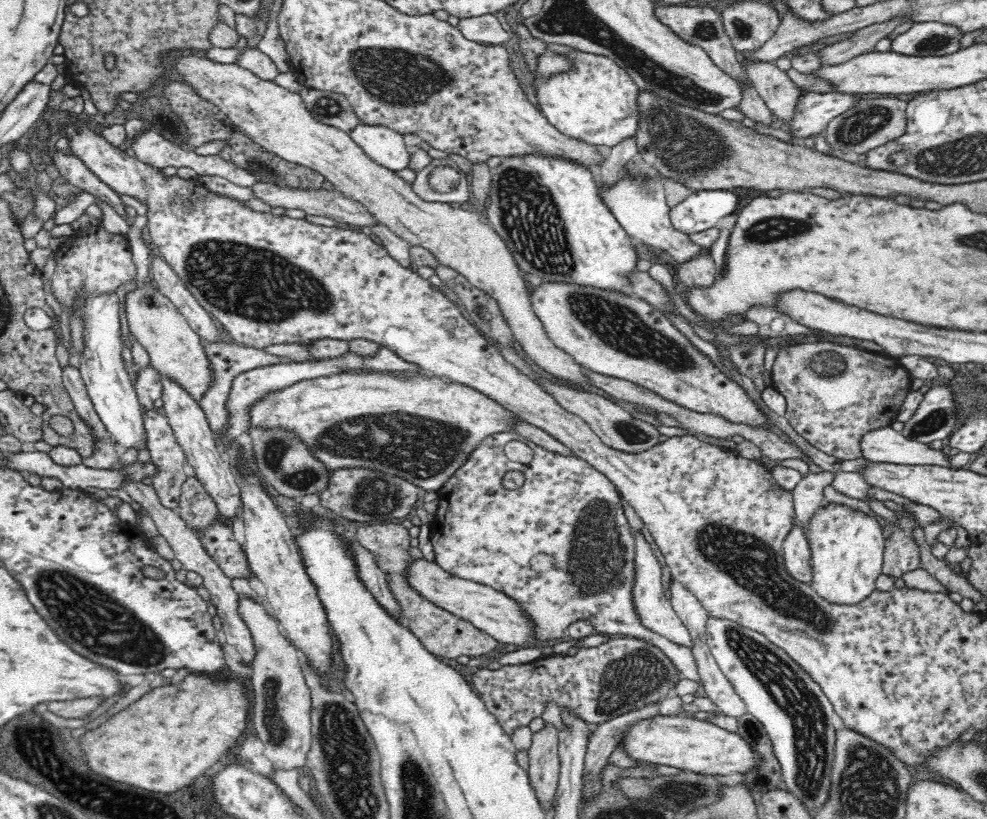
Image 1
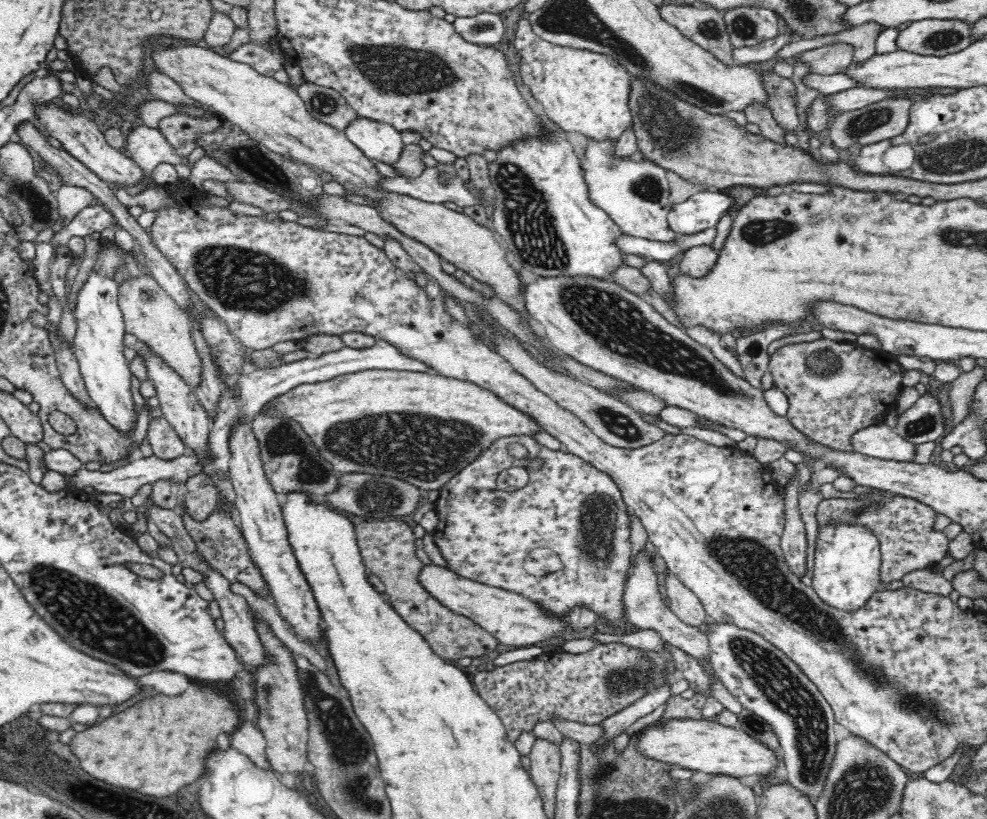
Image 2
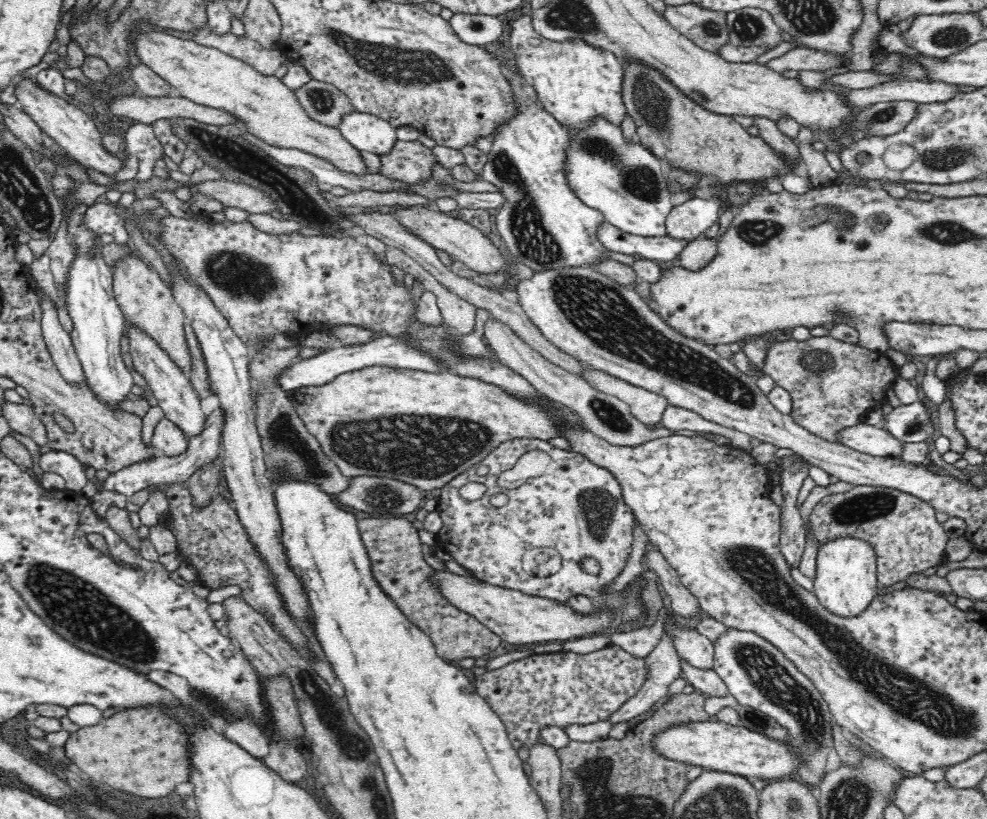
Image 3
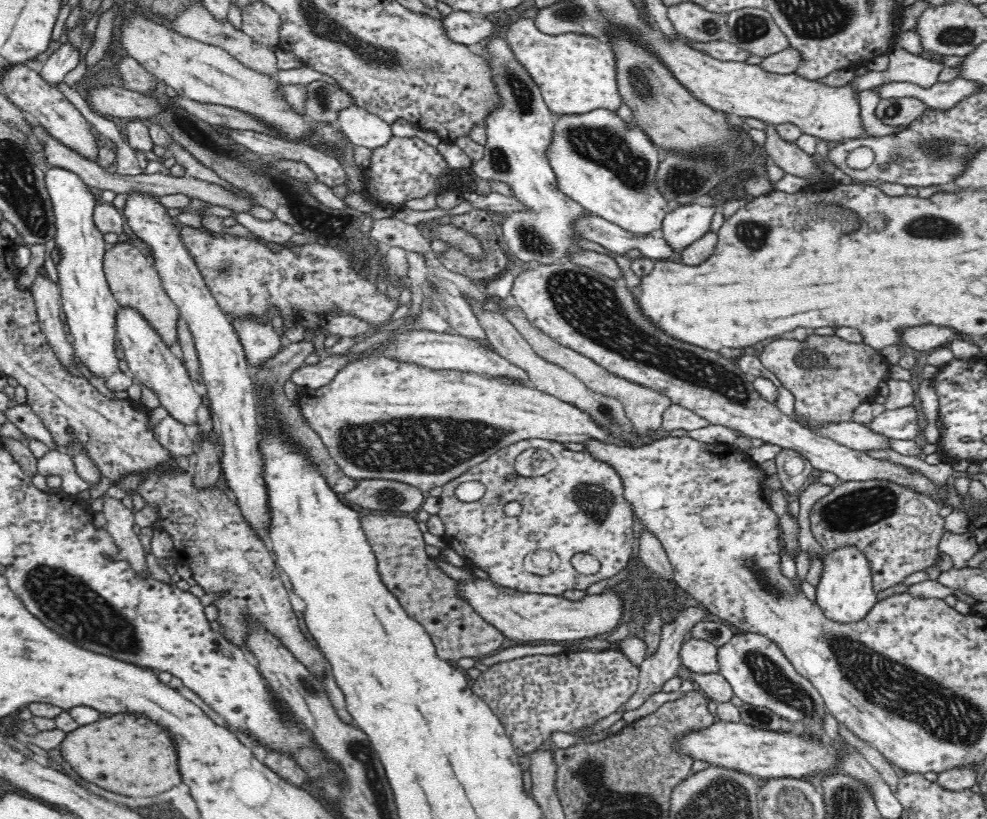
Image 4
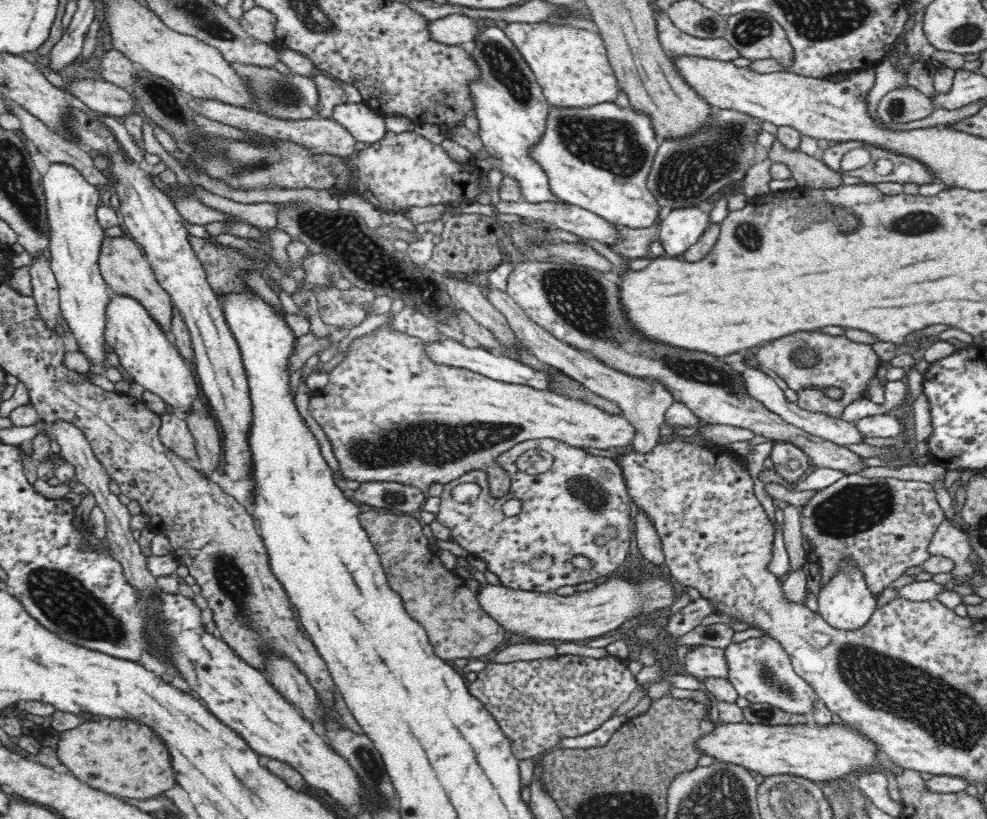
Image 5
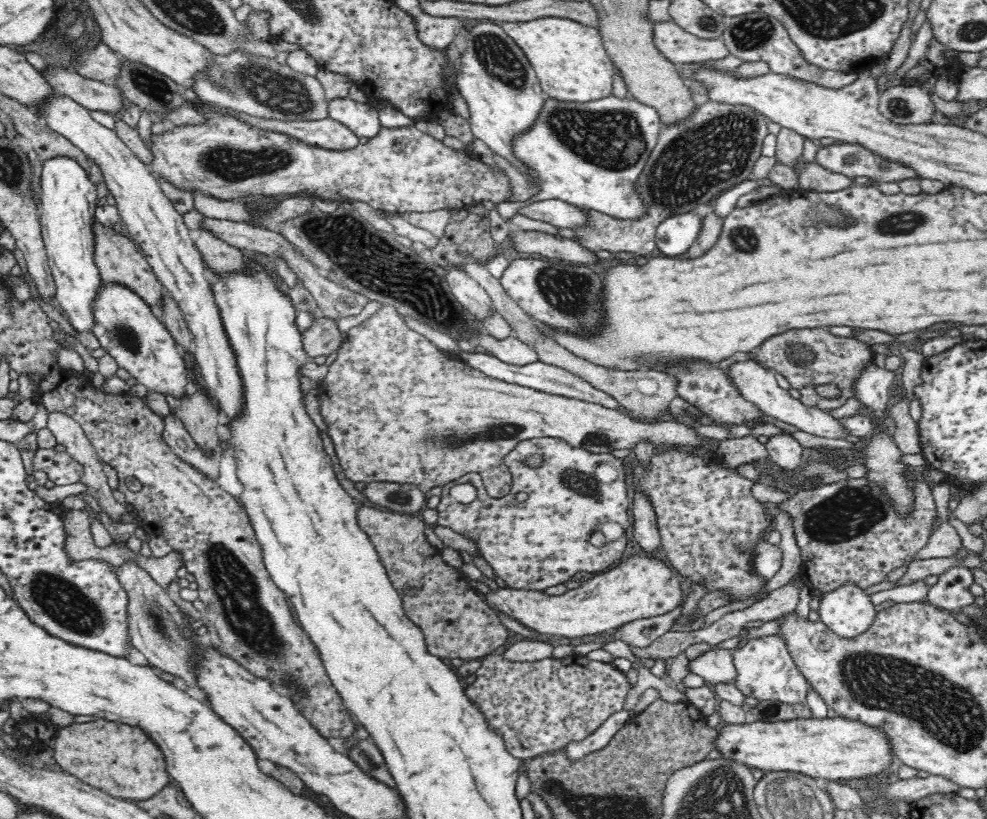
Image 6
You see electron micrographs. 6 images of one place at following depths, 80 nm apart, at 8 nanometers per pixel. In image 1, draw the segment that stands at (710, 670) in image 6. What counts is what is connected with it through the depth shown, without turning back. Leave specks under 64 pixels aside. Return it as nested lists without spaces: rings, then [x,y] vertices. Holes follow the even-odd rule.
[[[633,534],[635,538],[635,560],[634,560],[634,586],[632,586],[632,603],[634,603],[634,611],[640,619],[642,626],[656,632],[678,645],[686,646],[687,649],[693,647],[692,635],[681,618],[672,608],[670,601],[666,598],[664,588],[662,588],[662,568],[654,557],[652,546],[643,538],[643,534]]]

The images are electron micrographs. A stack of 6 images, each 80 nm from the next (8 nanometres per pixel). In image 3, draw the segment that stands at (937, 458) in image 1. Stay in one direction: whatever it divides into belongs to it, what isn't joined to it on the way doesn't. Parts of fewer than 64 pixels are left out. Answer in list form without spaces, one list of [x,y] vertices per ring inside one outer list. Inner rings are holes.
[[[876,422],[848,426],[839,431],[838,437],[838,443],[874,457],[898,458],[902,454],[903,442],[893,438]]]

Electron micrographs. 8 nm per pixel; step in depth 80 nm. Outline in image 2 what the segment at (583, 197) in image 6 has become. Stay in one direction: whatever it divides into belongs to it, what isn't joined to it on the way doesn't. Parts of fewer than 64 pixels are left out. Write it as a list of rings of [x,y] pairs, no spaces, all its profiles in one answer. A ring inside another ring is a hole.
[[[592,136],[586,138],[587,145],[584,156],[580,158],[580,167],[590,202],[608,213],[624,234],[664,242],[674,240],[676,234],[670,229],[667,221],[667,214],[673,205],[669,201],[667,170],[648,160],[643,154],[639,160],[616,155],[617,140],[612,140],[612,136],[604,136],[604,140],[596,140]]]

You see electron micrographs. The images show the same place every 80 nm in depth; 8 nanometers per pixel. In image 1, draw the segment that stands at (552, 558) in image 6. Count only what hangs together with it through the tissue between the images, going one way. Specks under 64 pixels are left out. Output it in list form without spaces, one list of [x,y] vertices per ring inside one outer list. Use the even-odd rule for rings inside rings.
[[[502,432],[484,440],[473,450],[466,464],[437,491],[437,510],[430,524],[435,561],[451,575],[496,588],[517,600],[535,624],[533,640],[544,642],[566,638],[568,626],[583,618],[594,625],[598,634],[610,637],[626,634],[627,637],[649,641],[674,663],[685,679],[701,682],[693,652],[642,626],[634,611],[630,594],[634,586],[635,538],[624,515],[616,485],[588,462],[574,455],[549,452],[530,440],[525,440],[525,443],[534,451],[532,461],[529,464],[511,462],[504,453],[504,446],[513,440],[522,440],[522,436],[515,432]],[[512,470],[525,474],[525,488],[502,488],[500,480]],[[534,552],[546,552],[558,558],[558,578],[540,578],[540,574],[530,567]]]

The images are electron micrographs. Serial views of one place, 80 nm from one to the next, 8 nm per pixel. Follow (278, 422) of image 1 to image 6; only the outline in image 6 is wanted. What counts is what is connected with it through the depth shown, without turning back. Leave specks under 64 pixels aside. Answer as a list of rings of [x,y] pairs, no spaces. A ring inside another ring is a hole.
[[[382,306],[378,308],[375,313],[371,314],[371,316],[363,320],[360,324],[349,328],[344,334],[341,345],[336,351],[336,359],[329,366],[325,381],[321,386],[317,387],[318,399],[322,405],[320,406],[320,414],[322,414],[324,422],[328,425],[327,434],[330,436],[335,446],[336,455],[340,462],[339,464],[342,467],[345,477],[353,483],[373,483],[376,481],[400,484],[408,483],[417,486],[422,492],[428,492],[428,490],[435,486],[444,486],[448,483],[453,484],[457,478],[469,473],[476,473],[483,478],[483,482],[486,484],[490,496],[502,498],[506,496],[512,488],[511,473],[505,466],[504,458],[506,458],[506,456],[514,450],[518,442],[522,440],[551,437],[564,440],[574,448],[586,449],[587,452],[592,454],[612,453],[613,450],[624,450],[624,448],[633,450],[640,442],[650,442],[654,445],[654,448],[667,446],[667,448],[696,450],[702,454],[707,447],[712,446],[711,440],[702,438],[702,436],[697,434],[694,428],[687,426],[683,422],[676,422],[674,419],[668,421],[638,421],[632,419],[630,415],[626,415],[623,411],[605,408],[600,404],[577,400],[577,398],[566,398],[566,396],[558,396],[556,394],[547,394],[534,390],[533,388],[486,376],[486,374],[480,372],[480,370],[468,366],[468,364],[455,358],[452,354],[438,349],[432,341],[424,337],[421,333],[418,333],[418,331],[410,329],[405,321],[400,318],[398,311],[392,306]]]

